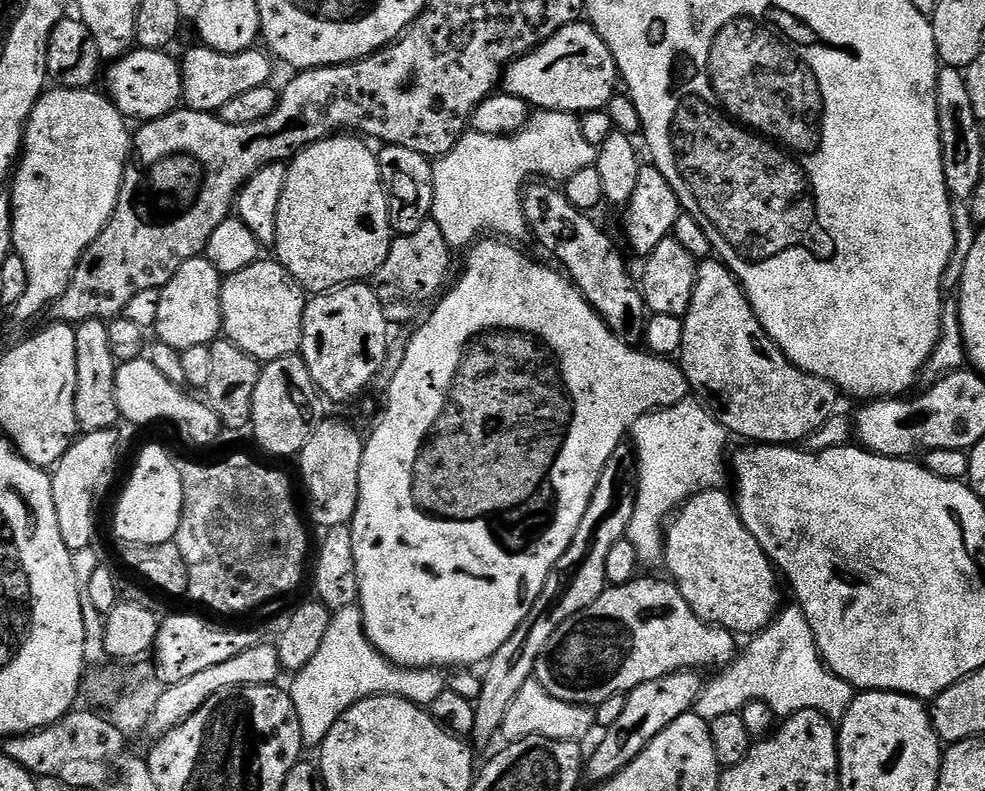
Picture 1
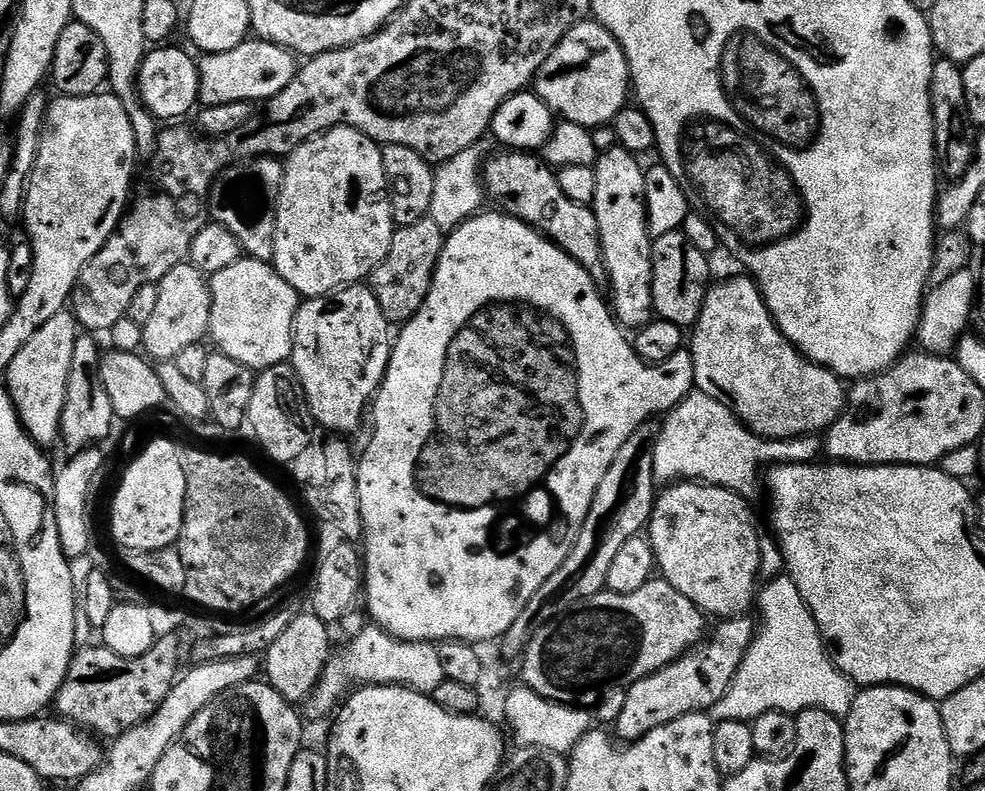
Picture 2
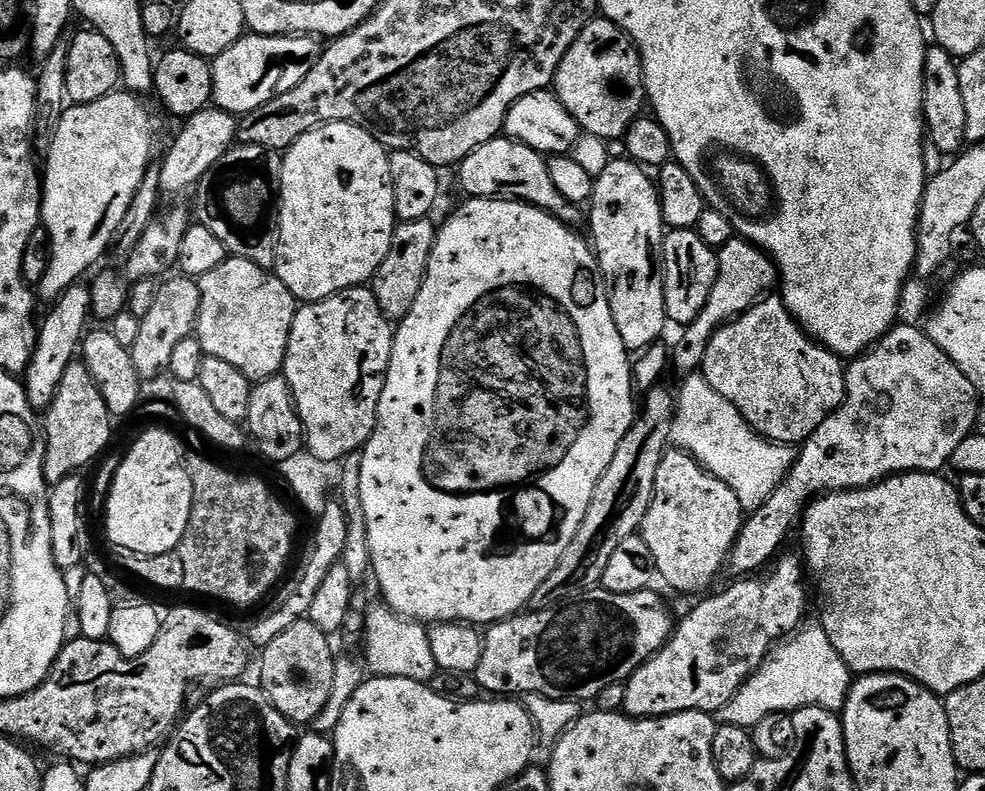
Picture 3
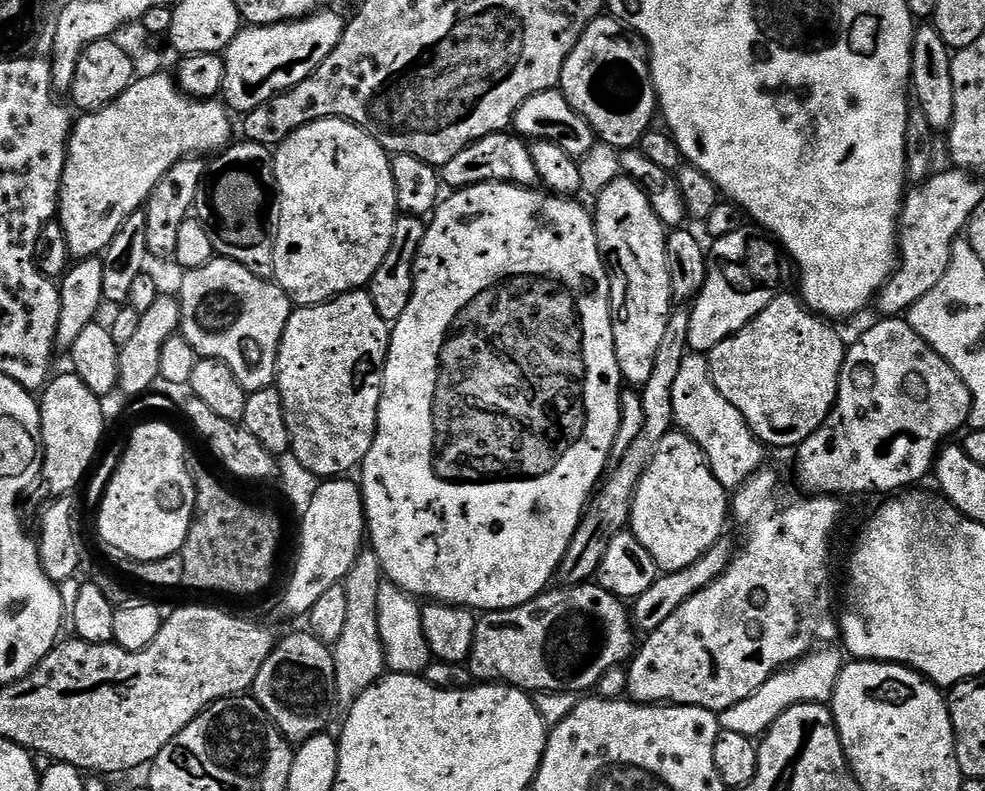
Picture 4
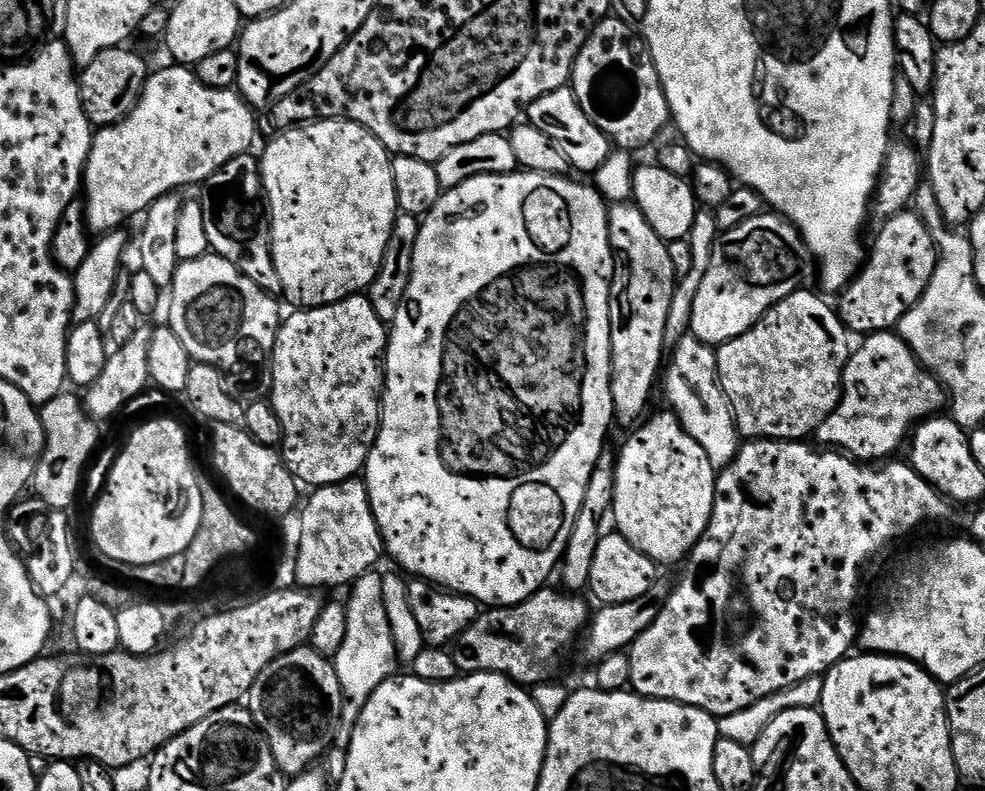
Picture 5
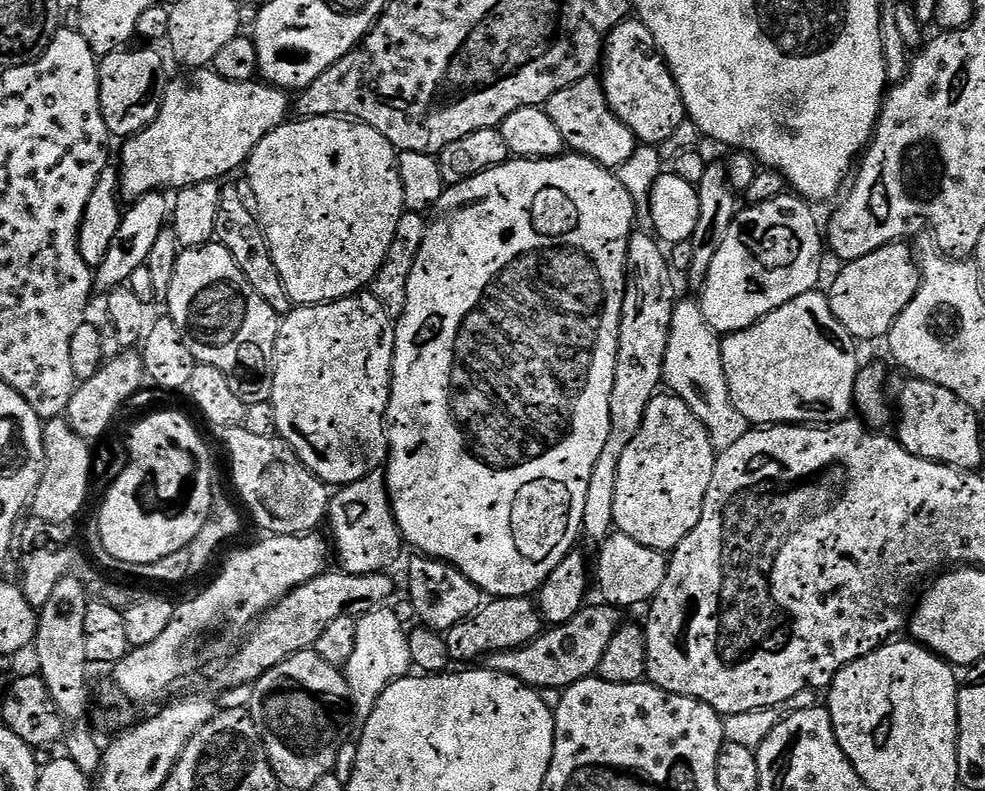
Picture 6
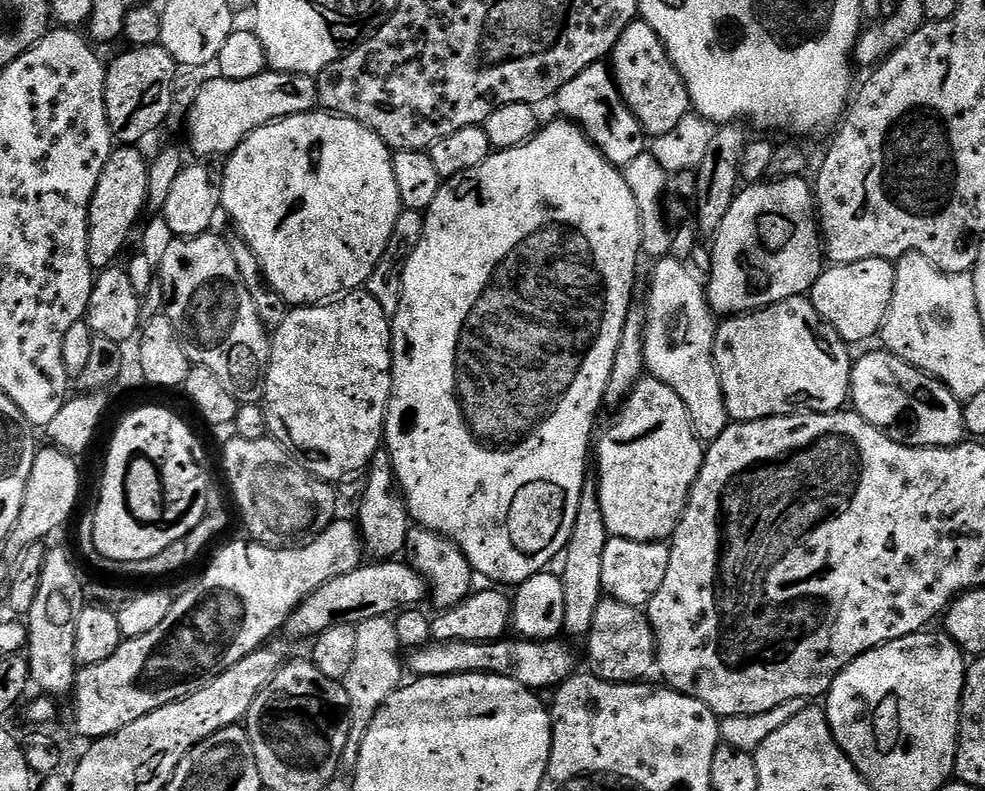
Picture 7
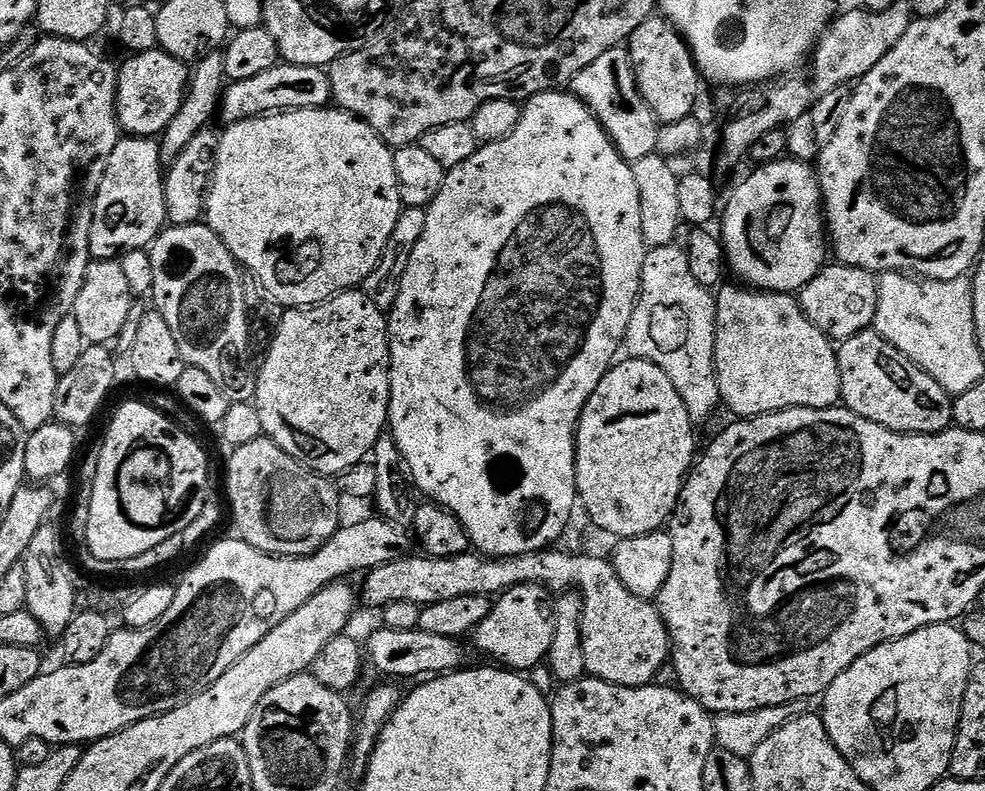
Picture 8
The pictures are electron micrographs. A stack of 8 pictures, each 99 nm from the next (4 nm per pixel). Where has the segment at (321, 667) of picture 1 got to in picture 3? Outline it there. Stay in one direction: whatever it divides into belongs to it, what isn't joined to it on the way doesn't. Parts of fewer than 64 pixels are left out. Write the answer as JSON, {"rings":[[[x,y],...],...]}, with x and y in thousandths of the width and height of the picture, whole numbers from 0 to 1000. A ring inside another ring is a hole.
{"rings":[[[383,761],[374,769],[374,780],[370,784],[370,829],[373,848],[378,855],[435,862],[445,848],[441,826],[437,822],[435,794],[421,784],[411,784],[389,761]]]}

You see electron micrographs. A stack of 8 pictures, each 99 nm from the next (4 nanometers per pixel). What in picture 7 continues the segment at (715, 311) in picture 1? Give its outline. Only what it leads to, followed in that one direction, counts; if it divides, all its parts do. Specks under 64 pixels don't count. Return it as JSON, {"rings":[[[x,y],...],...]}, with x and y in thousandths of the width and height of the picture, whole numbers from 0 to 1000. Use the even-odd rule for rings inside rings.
{"rings":[[[819,373],[765,394],[744,398],[727,416],[725,453],[733,483],[737,518],[744,532],[777,531],[783,526],[814,526],[817,521],[852,521],[862,509],[867,450],[854,425],[838,410]]]}

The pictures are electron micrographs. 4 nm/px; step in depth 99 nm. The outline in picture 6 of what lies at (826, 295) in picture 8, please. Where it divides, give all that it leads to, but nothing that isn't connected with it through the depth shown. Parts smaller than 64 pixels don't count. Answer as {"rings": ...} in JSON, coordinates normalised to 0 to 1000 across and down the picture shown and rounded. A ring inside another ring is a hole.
{"rings":[[[907,306],[897,308],[891,316],[879,321],[870,329],[862,329],[857,339],[845,354],[845,365],[840,365],[841,386],[847,397],[847,402],[857,413],[862,426],[873,430],[889,430],[901,426],[906,408],[914,393],[924,383],[931,365],[934,364],[934,340],[931,325],[926,325],[926,319],[921,314],[921,307]]]}

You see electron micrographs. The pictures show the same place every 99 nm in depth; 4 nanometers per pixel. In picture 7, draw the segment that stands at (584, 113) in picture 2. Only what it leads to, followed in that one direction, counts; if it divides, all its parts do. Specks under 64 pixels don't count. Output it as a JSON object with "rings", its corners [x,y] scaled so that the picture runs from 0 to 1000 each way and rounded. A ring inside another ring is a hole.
{"rings":[[[643,28],[621,61],[619,85],[638,138],[645,144],[659,173],[680,168],[701,144],[703,125],[694,100],[678,72],[674,54],[659,30]]]}

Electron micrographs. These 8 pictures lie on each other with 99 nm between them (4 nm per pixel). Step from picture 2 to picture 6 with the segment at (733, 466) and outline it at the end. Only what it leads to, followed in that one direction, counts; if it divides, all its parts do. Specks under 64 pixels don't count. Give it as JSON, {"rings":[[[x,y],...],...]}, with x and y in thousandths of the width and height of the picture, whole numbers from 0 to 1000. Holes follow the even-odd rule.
{"rings":[[[706,378],[687,383],[678,407],[678,431],[674,437],[672,480],[677,494],[687,501],[711,530],[724,566],[734,569],[761,545],[761,537],[743,511],[731,453],[732,426],[723,418]]]}

